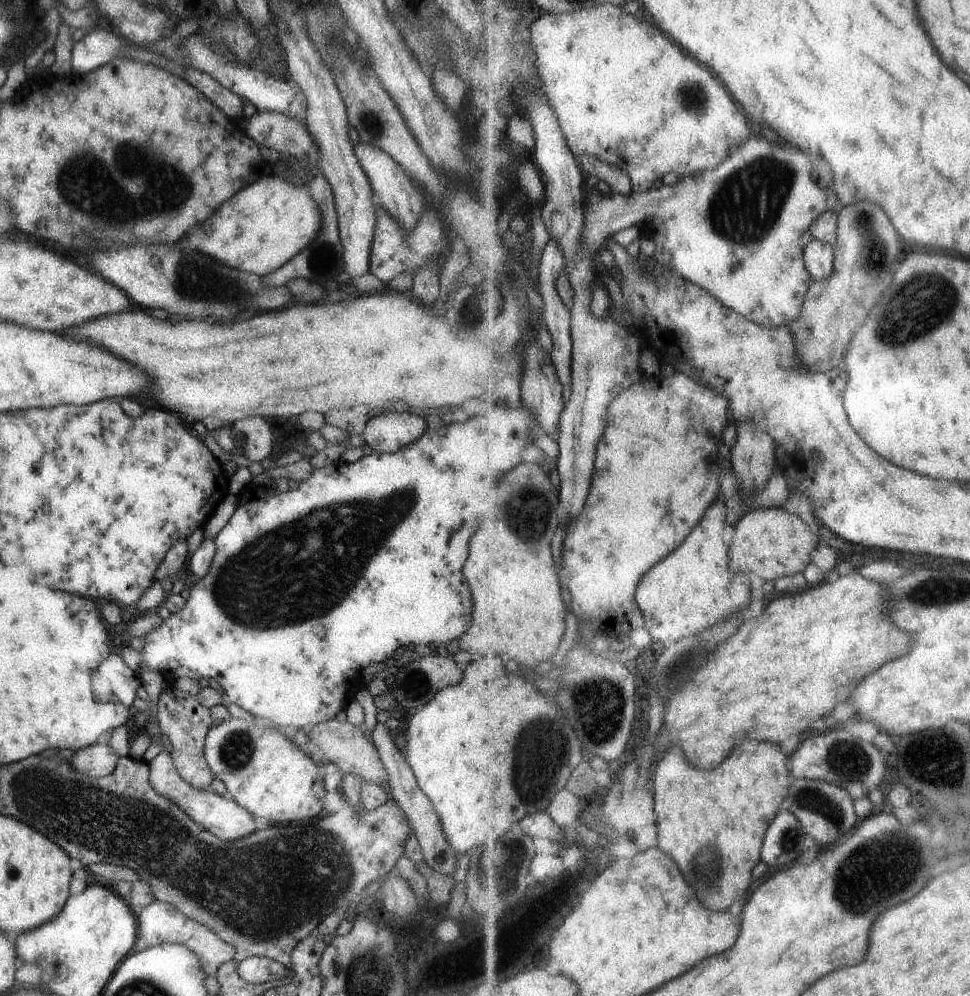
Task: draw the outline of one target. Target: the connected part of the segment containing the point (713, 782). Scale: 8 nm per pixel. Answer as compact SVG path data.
M739 742L739 746L735 746L735 750L731 750L731 758L727 758L727 762L721 762L715 770L699 770L695 766L691 766L681 750L681 746L673 746L671 750L667 750L665 757L661 757L655 771L654 780L654 811L658 822L658 839L659 848L671 854L675 858L675 862L679 862L679 868L683 870L683 874L687 874L687 882L691 882L691 888L697 892L697 896L701 898L701 902L713 910L730 910L731 904L735 902L737 896L745 894L745 890L749 888L751 880L753 880L753 868L762 861L763 836L769 828L769 824L773 822L773 818L779 812L779 806L783 804L783 800L789 796L789 768L787 768L787 756L783 754L783 748L771 742Z

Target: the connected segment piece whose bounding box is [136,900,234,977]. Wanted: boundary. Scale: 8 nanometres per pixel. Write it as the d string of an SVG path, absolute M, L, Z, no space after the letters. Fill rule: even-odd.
M151 901L147 906L136 912L137 939L143 938L145 946L152 947L161 943L179 943L196 954L203 972L210 976L216 975L218 966L231 960L234 948L222 938L219 938L212 930L205 928L201 923L185 916L172 904L163 901Z

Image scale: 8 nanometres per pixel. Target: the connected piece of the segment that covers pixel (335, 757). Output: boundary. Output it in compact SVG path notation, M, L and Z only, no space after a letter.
M334 718L308 726L306 733L309 738L307 744L309 758L315 760L318 764L325 764L327 761L334 762L344 775L351 773L360 777L363 782L376 785L387 782L388 776L380 756L374 745L369 742L363 733L363 730L363 724L353 725L348 721L338 722Z

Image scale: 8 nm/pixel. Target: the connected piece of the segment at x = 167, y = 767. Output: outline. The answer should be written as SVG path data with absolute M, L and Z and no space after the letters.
M163 748L154 758L152 758L148 764L148 781L151 788L163 798L169 799L174 802L182 811L186 814L193 822L202 826L207 832L210 832L214 837L219 840L228 841L237 840L238 838L244 837L246 834L253 832L255 830L255 824L253 823L253 816L251 817L250 812L247 812L242 806L239 806L233 799L229 798L227 795L219 795L210 789L196 789L191 785L188 785L177 772L175 766L173 766L173 761L171 755L169 754L167 748Z

